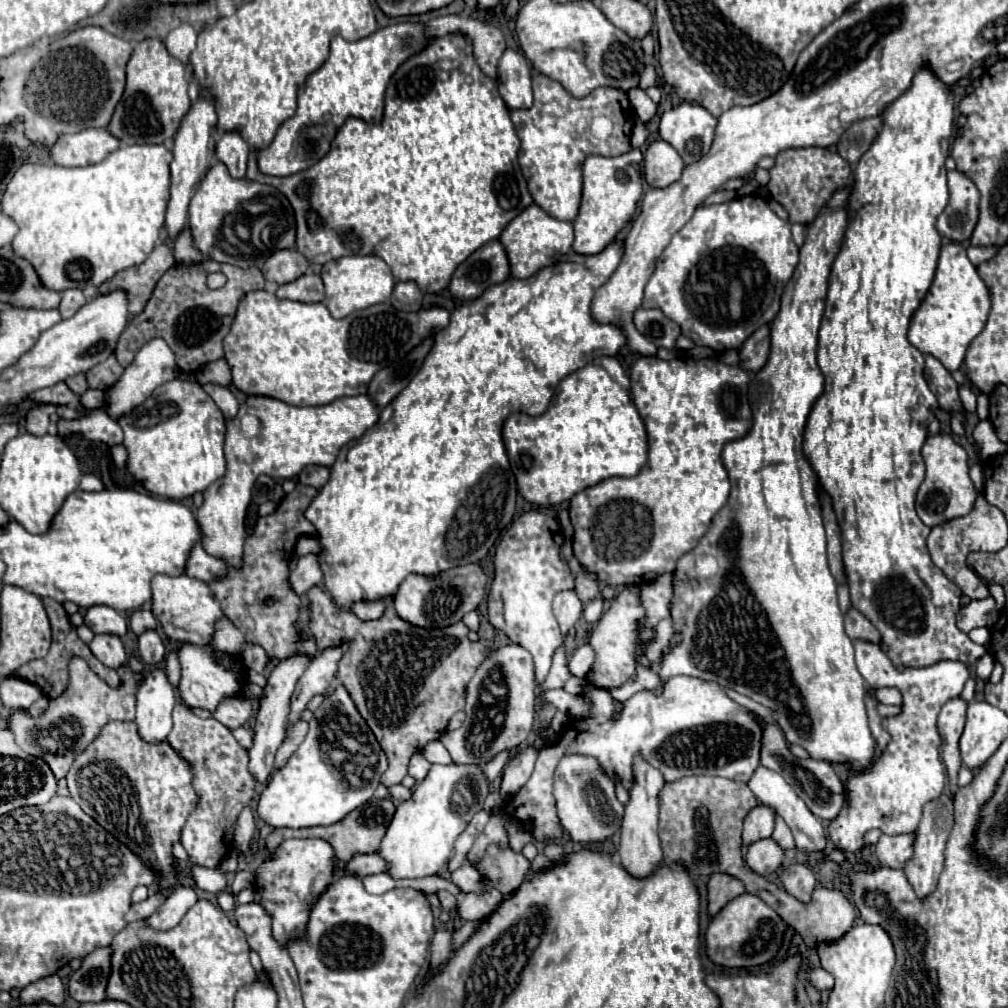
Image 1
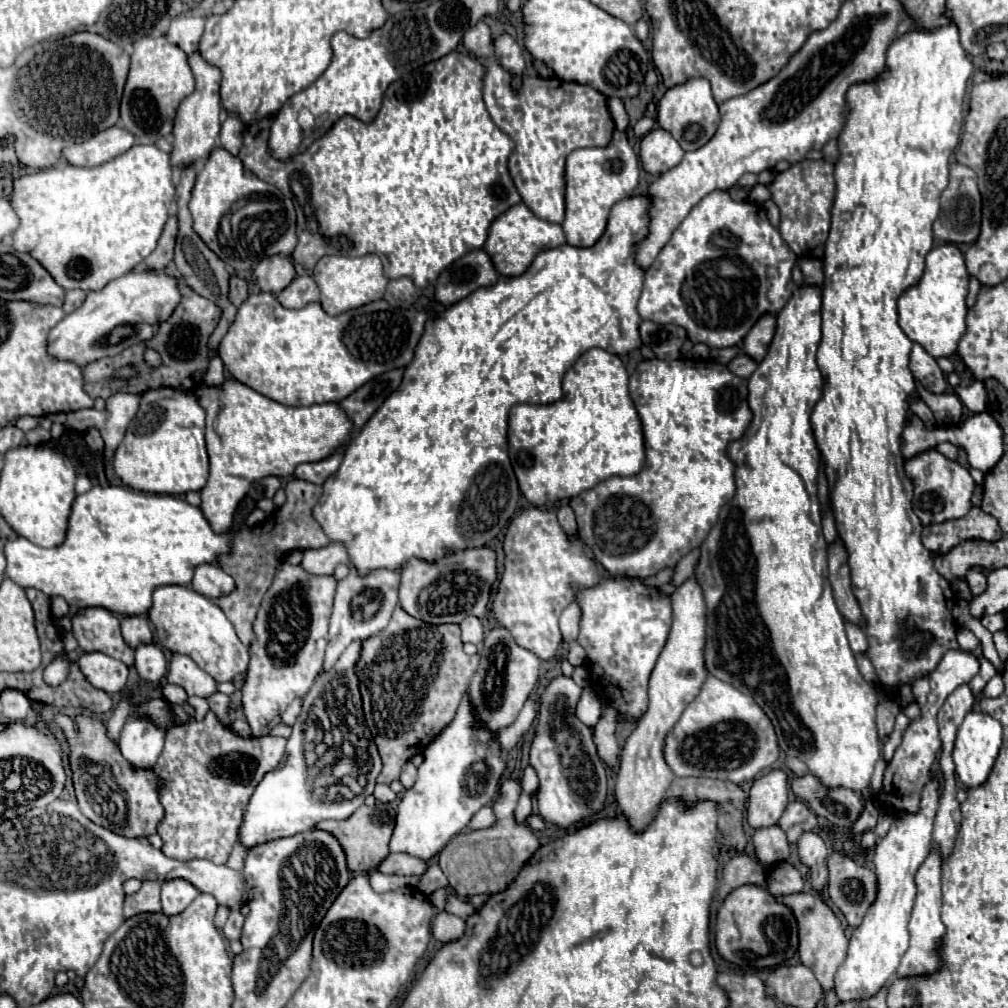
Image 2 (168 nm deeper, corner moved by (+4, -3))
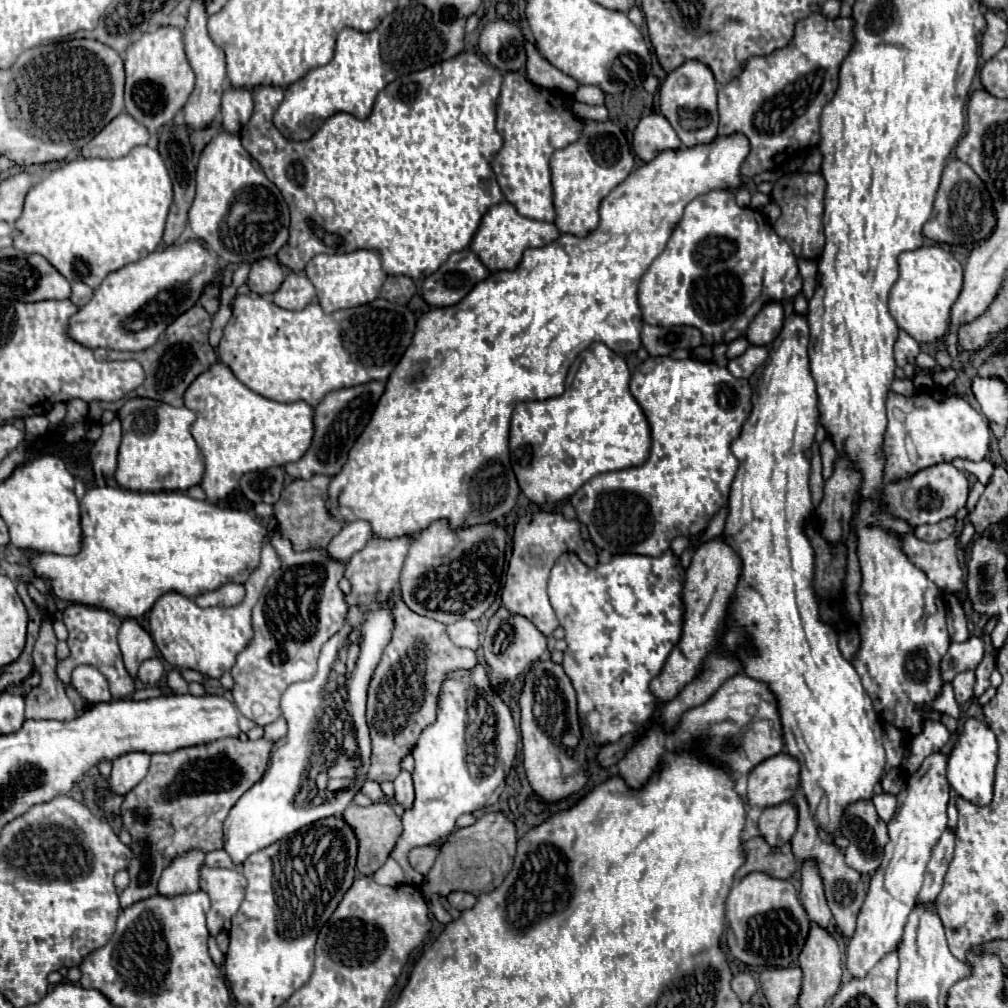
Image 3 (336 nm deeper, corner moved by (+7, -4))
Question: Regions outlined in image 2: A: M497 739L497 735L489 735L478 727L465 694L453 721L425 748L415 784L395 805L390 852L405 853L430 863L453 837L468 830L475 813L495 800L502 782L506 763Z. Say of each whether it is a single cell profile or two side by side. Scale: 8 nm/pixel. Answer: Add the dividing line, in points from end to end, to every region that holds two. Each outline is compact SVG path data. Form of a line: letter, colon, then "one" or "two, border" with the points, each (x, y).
A: one

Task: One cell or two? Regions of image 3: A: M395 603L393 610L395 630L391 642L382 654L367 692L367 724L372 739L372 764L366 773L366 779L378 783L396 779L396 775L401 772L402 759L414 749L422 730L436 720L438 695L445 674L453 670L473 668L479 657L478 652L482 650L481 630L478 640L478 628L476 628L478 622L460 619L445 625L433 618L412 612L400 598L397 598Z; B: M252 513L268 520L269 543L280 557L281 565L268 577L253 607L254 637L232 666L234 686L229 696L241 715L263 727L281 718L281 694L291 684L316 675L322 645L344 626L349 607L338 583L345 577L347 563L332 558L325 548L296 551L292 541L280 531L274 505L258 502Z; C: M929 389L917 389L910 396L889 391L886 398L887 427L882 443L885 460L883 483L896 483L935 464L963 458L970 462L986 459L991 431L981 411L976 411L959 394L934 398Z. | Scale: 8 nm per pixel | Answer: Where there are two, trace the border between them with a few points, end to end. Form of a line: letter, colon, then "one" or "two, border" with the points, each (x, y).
A: two, border (446, 625), (445, 631), (447, 635), (457, 645), (468, 647), (477, 652)
B: one
C: one

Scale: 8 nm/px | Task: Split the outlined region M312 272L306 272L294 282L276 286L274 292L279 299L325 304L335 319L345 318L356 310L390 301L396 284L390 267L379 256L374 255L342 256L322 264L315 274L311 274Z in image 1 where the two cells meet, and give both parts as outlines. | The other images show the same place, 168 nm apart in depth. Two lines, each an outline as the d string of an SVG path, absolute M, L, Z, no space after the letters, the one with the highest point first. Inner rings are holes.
M374 255L342 256L322 264L318 272L325 292L322 304L325 304L335 319L345 318L356 310L390 301L396 284L390 267L379 256Z
M306 272L294 282L276 286L274 292L279 299L294 300L304 303L322 303L325 296L324 285L319 272Z

